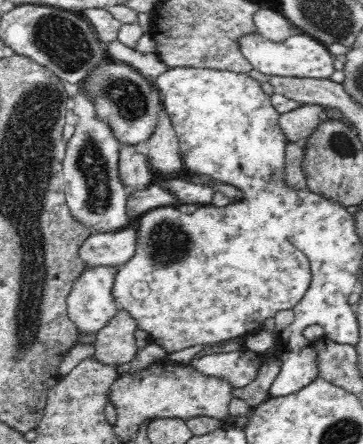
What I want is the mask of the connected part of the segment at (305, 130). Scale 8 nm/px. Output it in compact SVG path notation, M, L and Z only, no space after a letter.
M302 105L301 107L286 113L279 114L279 125L288 143L301 143L314 128L319 125L319 105Z

